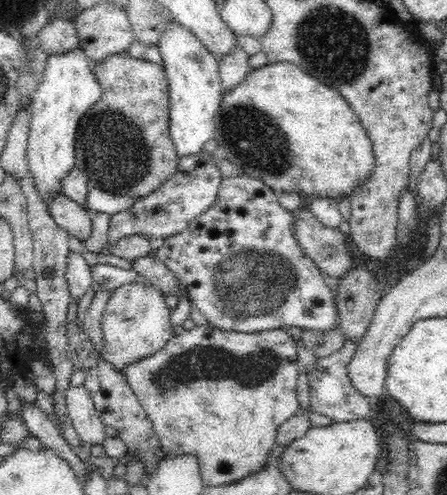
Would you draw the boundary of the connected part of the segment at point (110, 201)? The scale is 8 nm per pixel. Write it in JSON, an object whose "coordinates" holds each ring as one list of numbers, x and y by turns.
{"coordinates":[[87,186,87,189,88,198,82,202,91,213,100,212,114,216,118,212,132,209,137,204,138,199,132,196,109,193,94,186]]}

